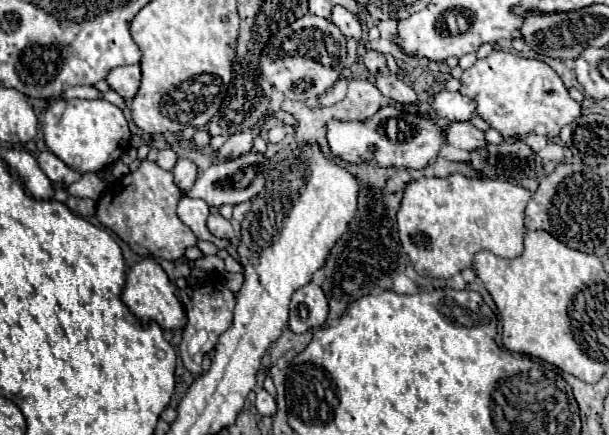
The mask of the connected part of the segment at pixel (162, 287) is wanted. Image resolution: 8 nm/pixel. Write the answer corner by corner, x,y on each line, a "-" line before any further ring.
142,258
140,262
136,262
128,270
126,284
124,284
124,290
122,290
122,302
132,310
132,314
138,320
142,320
142,324
146,324
148,320
154,320
162,328
168,328
168,330
182,328
186,324
186,314
184,314
184,308
174,294
174,286
168,280
162,266
154,258

